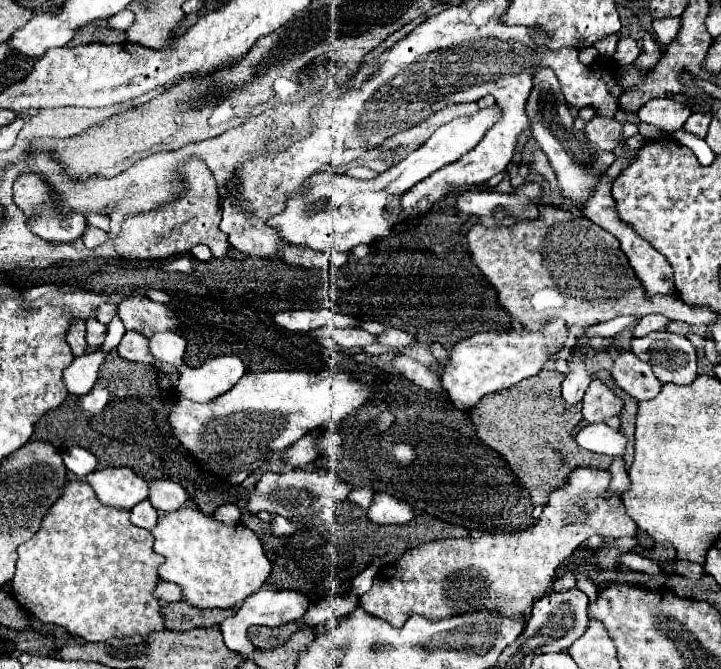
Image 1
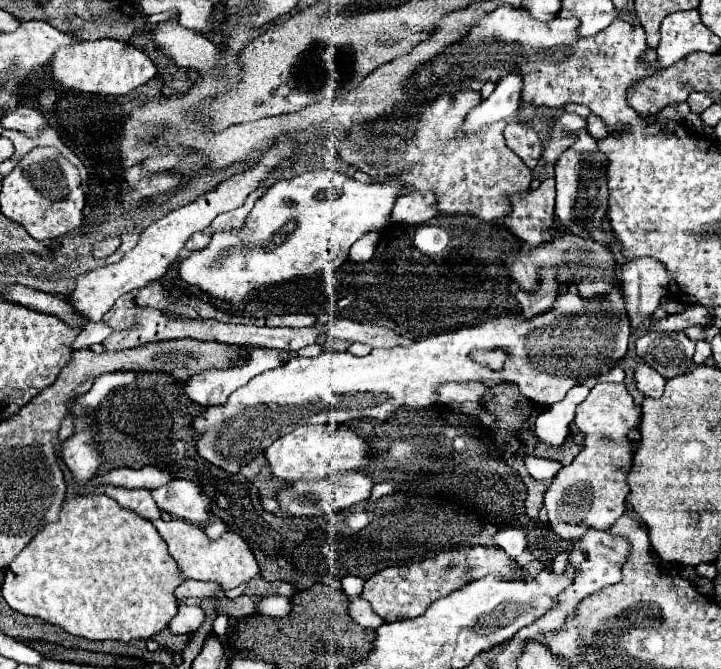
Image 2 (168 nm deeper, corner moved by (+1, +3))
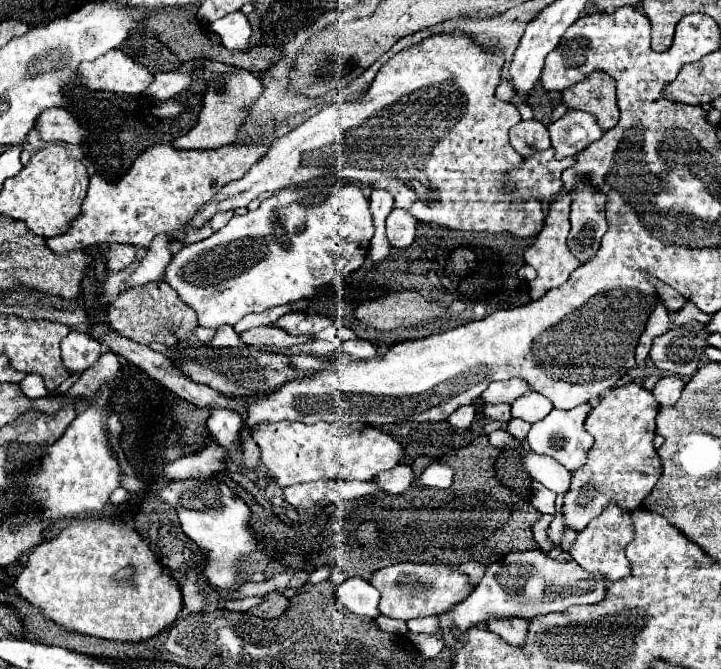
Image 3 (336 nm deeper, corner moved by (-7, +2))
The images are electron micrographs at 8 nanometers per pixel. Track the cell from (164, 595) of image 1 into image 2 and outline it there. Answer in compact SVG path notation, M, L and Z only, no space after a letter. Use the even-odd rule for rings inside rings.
M184 580L178 588L176 588L176 598L184 600L184 598L212 598L212 596L224 596L224 590L220 590L220 586L216 586L214 582L198 582L198 580Z

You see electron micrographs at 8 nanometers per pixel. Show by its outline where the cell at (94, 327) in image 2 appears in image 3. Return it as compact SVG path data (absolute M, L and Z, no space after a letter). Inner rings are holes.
M70 331L62 339L62 361L72 373L86 371L104 353L104 345L88 333Z

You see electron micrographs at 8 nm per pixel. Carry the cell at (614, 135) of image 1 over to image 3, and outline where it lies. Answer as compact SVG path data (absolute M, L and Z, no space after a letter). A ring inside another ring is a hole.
M592 73L582 83L572 85L562 93L566 97L568 109L582 109L592 113L598 119L602 131L610 131L618 123L618 105L616 105L616 83L604 73Z

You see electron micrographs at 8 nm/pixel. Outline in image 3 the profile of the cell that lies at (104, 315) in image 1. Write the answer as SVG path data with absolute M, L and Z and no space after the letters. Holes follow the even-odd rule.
M166 281L146 283L144 287L136 287L136 291L124 291L118 295L118 299L108 309L108 321L118 331L124 333L124 337L130 337L138 343L164 343L164 345L176 345L178 341L188 339L188 335L194 333L198 327L196 313L192 307L188 307L172 287L168 287Z

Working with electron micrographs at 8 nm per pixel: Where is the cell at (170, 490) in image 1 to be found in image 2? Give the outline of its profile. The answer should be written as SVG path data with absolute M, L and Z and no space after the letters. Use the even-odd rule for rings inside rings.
M172 480L156 490L152 490L152 498L158 508L174 514L192 524L208 524L210 518L210 498L190 480Z

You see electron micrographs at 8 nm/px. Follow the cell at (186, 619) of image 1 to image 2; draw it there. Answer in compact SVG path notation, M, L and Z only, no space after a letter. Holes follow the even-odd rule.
M240 596L236 600L228 600L222 598L218 600L218 614L228 614L232 618L242 618L242 616L250 616L256 614L256 606L258 606L258 596Z

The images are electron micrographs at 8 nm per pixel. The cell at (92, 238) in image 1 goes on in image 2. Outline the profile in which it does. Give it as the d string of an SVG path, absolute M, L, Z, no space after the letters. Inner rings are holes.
M108 238L108 240L100 242L100 244L96 244L96 248L92 250L92 254L94 254L94 258L106 258L106 256L114 254L120 244L122 244L120 238Z

